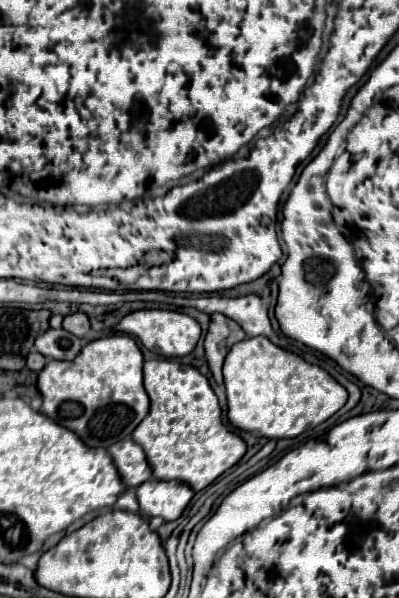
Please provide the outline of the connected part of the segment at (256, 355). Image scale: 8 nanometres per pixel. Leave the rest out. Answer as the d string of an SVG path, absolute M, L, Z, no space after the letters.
M267 337L239 341L229 351L223 377L227 387L227 419L243 431L257 431L267 439L297 437L321 425L347 403L347 391L321 367L283 351Z

